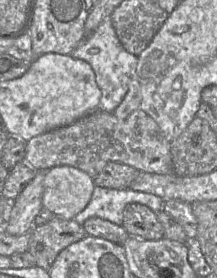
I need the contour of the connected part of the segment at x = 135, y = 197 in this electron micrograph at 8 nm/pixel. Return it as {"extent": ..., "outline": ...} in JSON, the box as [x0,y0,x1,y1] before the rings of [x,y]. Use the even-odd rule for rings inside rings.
{"extent":[74,186,164,225],"outline":[[[95,186],[88,205],[75,216],[74,220],[83,225],[87,219],[98,217],[122,225],[124,208],[130,203],[143,204],[157,213],[162,210],[164,201],[151,193]]]}

